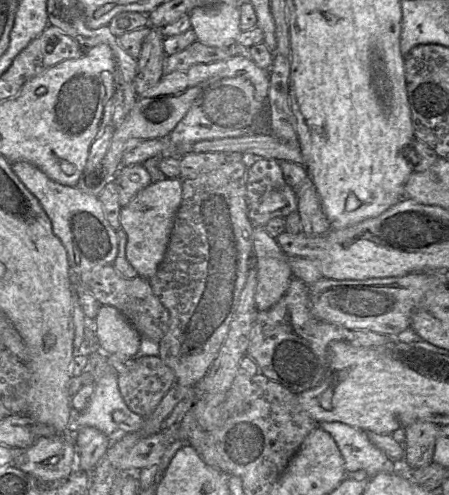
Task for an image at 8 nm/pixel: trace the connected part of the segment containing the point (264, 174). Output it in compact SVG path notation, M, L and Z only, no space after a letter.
M254 159L246 173L247 215L254 228L265 227L275 217L286 218L297 210L298 198L295 191L285 182L280 163L274 159Z

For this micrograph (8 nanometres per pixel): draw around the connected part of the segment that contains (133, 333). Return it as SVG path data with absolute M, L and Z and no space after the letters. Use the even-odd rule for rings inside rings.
M100 305L95 324L99 348L104 353L125 357L137 353L141 335L115 307Z

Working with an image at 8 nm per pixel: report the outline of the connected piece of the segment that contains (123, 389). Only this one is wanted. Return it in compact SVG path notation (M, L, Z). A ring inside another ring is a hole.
M143 356L134 360L132 369L118 374L118 387L128 407L146 417L159 405L176 384L173 371L159 356Z

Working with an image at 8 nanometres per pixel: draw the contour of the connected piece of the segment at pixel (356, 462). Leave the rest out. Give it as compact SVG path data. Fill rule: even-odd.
M321 422L318 427L335 440L346 472L362 470L369 477L381 472L395 472L394 462L370 442L366 431L342 422Z

